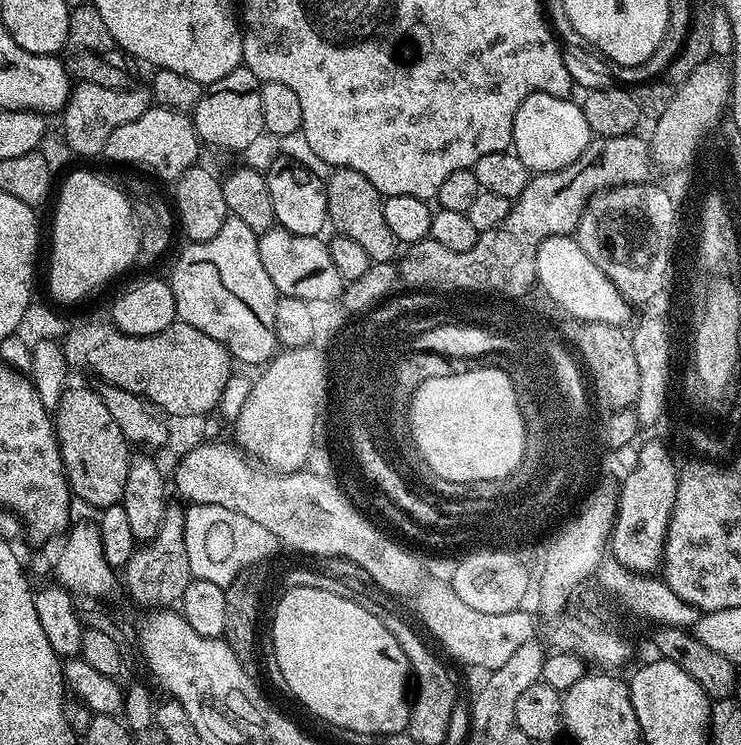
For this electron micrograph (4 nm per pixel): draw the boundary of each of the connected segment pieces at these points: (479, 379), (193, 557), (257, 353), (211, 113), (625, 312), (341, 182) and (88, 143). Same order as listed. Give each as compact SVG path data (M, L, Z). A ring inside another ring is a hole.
M472 366L466 372L460 370L453 371L452 375L442 378L430 378L414 388L411 393L412 399L412 424L416 424L416 440L420 448L424 448L424 456L432 460L432 468L443 476L452 476L452 480L476 480L476 476L505 476L508 468L512 468L512 463L520 460L520 443L522 443L522 434L520 432L520 415L514 410L517 399L512 399L513 384L510 378L504 373L496 372L490 366Z
M188 504L184 513L184 537L186 538L186 558L190 558L190 570L197 580L214 582L227 588L237 575L252 564L267 561L266 558L278 541L274 534L246 518L228 510L226 506L213 504Z
M229 215L228 221L224 223L222 230L218 230L218 234L214 234L214 238L185 245L172 268L172 276L170 275L177 317L183 323L210 334L210 338L222 342L233 361L240 363L241 360L244 364L257 366L267 364L278 351L274 322L278 293L274 282L270 282L270 274L266 274L266 266L262 266L257 232L250 230L250 226L246 226L246 222L242 222L237 216Z
M241 66L230 70L226 78L210 85L198 106L190 113L196 134L205 145L214 144L229 148L232 152L240 152L243 148L250 147L259 136L265 135L260 97L261 83L249 68Z
M571 235L548 236L536 247L536 272L540 276L540 280L544 280L546 290L552 292L553 298L560 303L560 308L569 311L576 319L589 324L599 320L606 323L614 322L617 319L623 320L626 324L629 323L630 305L628 301L614 286L614 282L610 282L610 278L606 278L606 274L602 274L602 270L598 270L598 266L594 266L594 262L590 262L586 250L582 250L578 241Z
M333 167L326 177L324 189L328 199L328 219L339 235L354 238L354 242L359 242L375 263L386 264L397 259L398 241L390 226L386 226L382 193L373 186L370 178L358 170Z
M80 82L71 89L68 101L65 102L62 109L62 117L64 116L64 140L77 152L80 156L100 156L106 146L106 138L114 130L118 130L118 126L126 126L126 122L134 122L134 118L142 118L142 114L146 114L146 110L153 107L154 101L152 93L147 87L136 88L137 86L129 86L127 88L107 88L106 86L98 86L94 82Z

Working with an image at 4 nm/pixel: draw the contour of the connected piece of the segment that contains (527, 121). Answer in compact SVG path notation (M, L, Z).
M535 92L526 98L526 102L522 102L522 106L518 106L512 131L512 148L533 173L553 172L573 164L593 138L583 107L562 96Z

